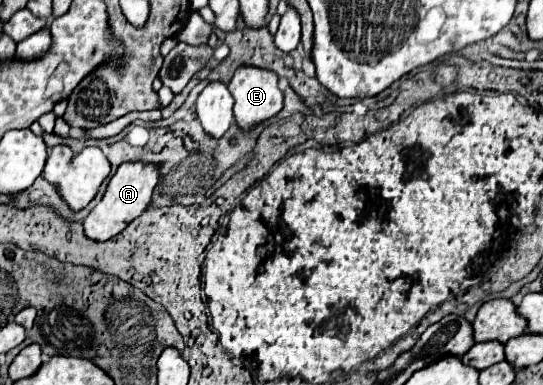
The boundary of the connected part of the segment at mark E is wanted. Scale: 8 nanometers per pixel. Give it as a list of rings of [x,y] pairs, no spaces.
[[[238,67],[228,91],[234,97],[234,121],[248,133],[256,125],[272,119],[282,109],[282,91],[272,71],[258,67]]]

